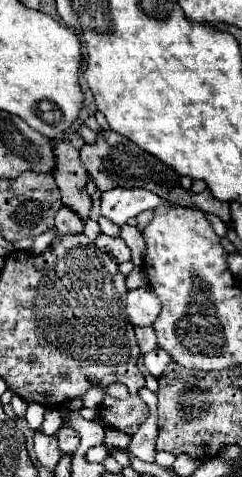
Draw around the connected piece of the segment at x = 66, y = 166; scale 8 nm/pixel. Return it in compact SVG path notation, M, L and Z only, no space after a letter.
M56 140L54 144L56 144L56 158L58 158L58 168L54 178L62 194L62 204L72 212L76 212L82 222L86 222L92 208L90 196L88 192L84 192L88 182L88 172L80 162L78 150L68 140L64 142Z

